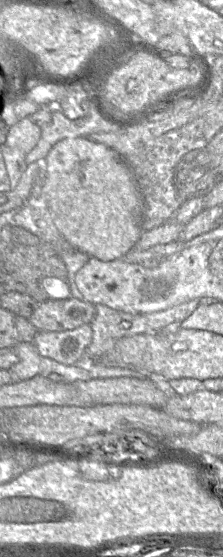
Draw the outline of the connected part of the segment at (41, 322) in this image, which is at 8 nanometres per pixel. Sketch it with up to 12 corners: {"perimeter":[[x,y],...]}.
{"perimeter":[[66,298],[36,302],[37,332],[91,324],[96,308]]}

